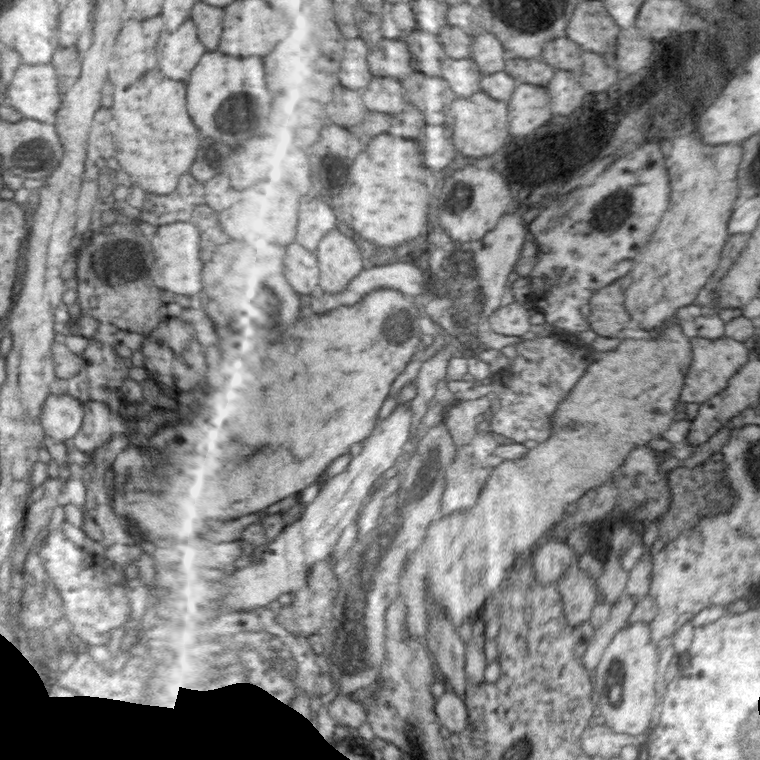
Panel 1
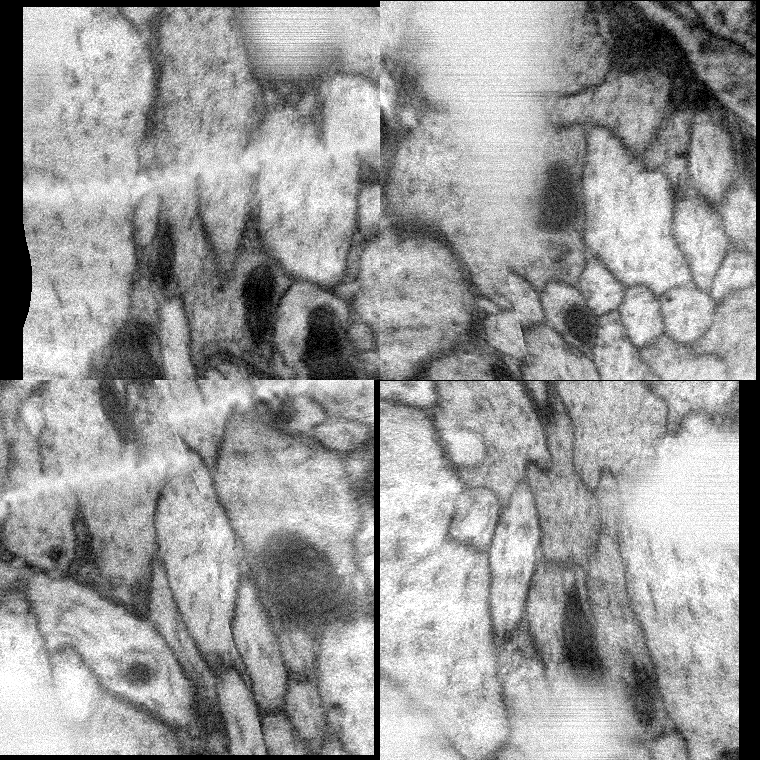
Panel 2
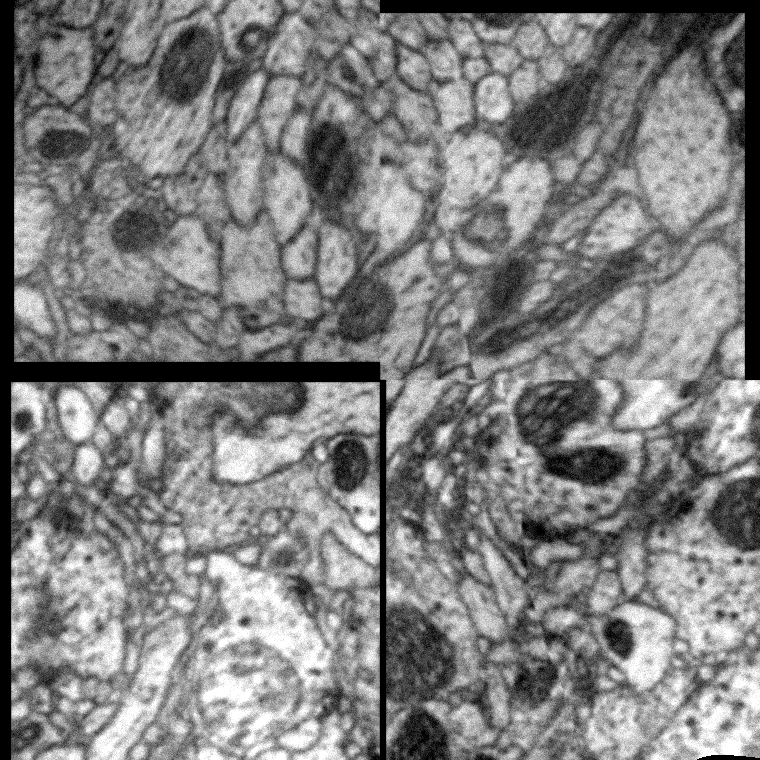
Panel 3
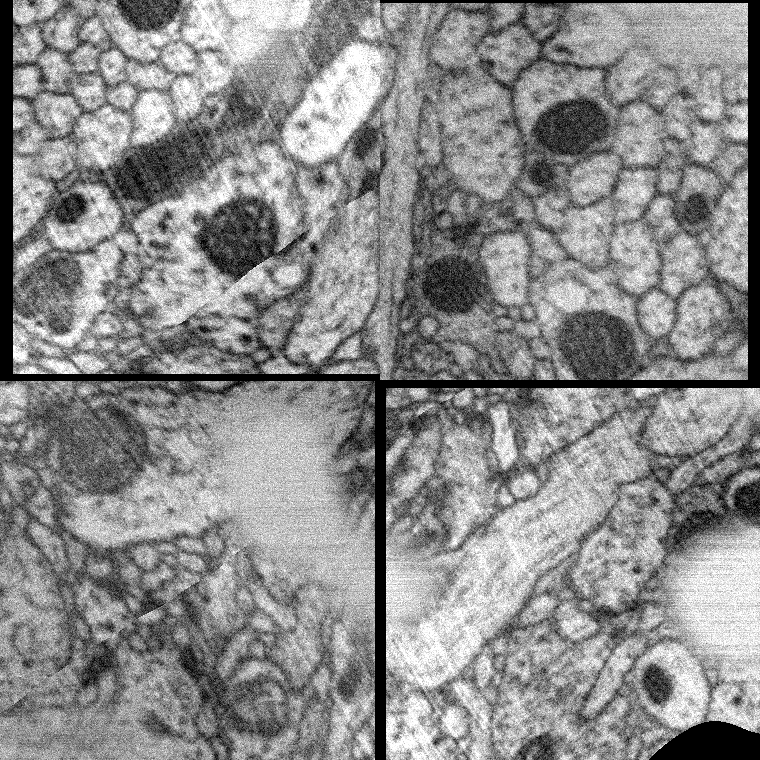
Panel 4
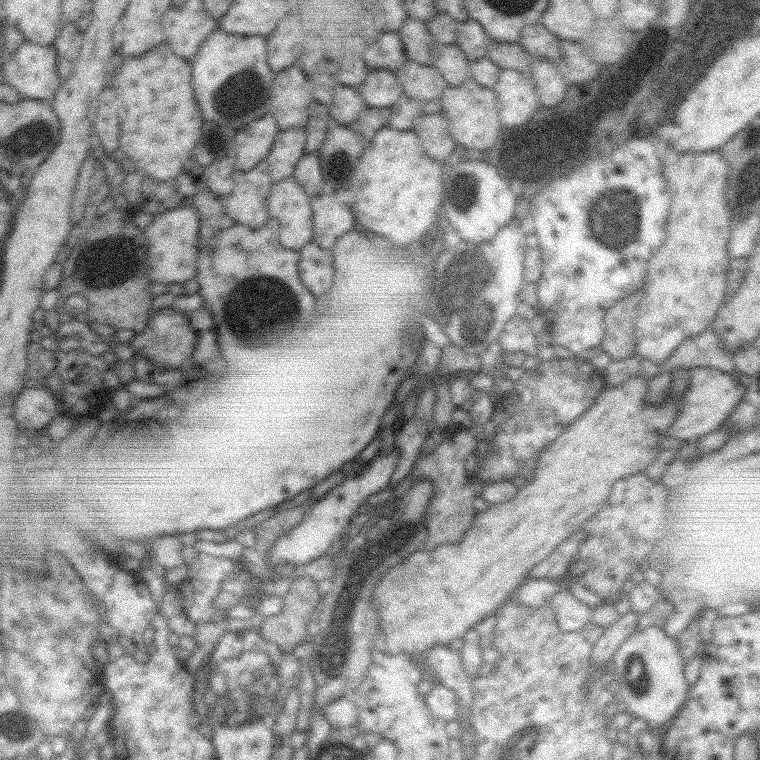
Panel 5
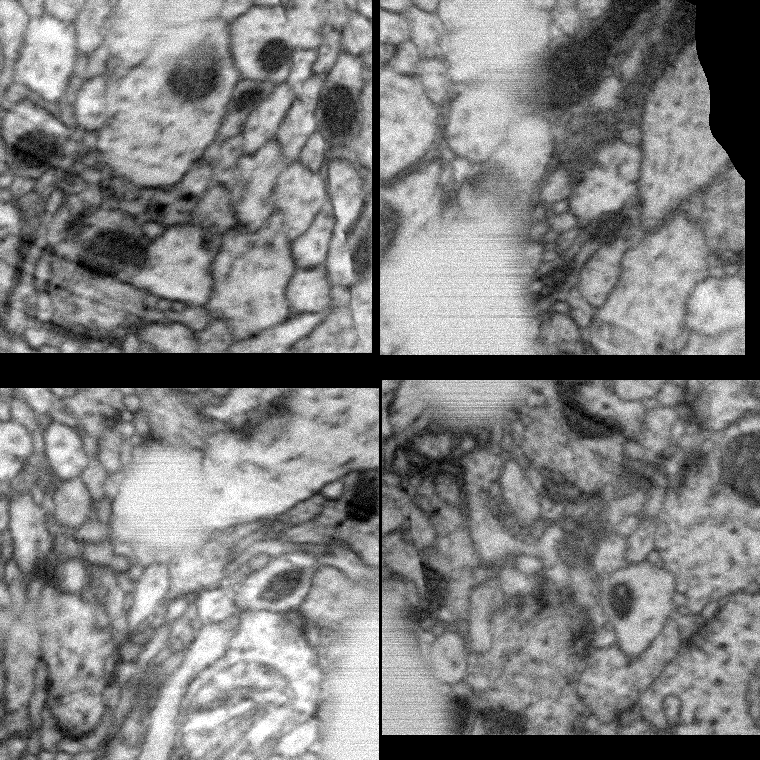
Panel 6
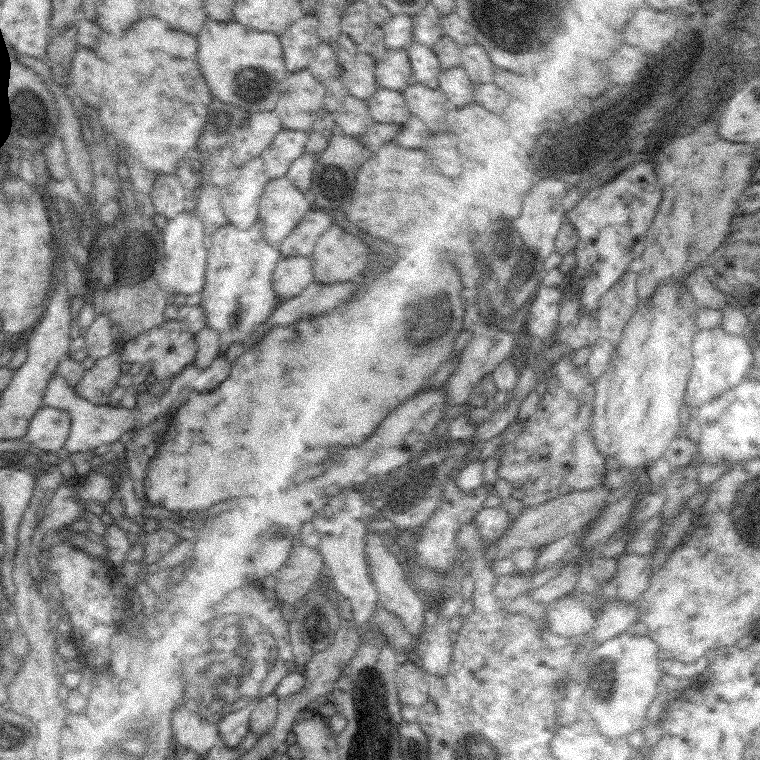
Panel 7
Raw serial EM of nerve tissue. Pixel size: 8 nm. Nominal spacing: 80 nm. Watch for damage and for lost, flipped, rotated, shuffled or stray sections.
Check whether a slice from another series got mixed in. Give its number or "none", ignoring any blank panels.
2

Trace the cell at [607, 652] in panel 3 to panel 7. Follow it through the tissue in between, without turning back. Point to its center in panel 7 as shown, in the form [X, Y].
[622, 677]

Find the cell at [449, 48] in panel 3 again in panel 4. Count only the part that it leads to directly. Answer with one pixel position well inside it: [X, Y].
[90, 92]

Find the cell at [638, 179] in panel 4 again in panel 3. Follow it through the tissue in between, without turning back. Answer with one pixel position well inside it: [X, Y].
[281, 97]

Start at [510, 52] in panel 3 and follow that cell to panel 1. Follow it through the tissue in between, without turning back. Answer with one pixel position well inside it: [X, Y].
[534, 71]

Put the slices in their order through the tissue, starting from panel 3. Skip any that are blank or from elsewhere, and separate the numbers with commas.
3, 6, 7, 1, 5, 4

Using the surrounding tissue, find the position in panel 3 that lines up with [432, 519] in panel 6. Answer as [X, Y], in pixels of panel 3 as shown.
[419, 576]

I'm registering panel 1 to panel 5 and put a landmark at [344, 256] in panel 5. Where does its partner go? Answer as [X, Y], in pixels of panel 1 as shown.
[331, 261]

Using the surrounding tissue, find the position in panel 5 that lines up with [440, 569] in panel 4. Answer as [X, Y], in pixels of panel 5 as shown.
[415, 565]

